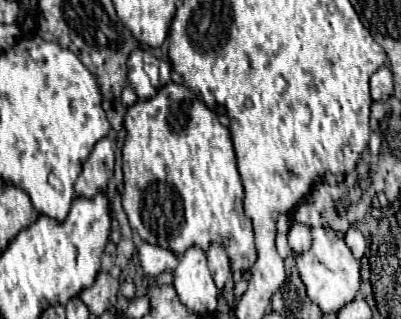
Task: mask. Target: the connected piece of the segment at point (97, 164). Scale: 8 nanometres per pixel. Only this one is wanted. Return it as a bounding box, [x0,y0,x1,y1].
[76,138,116,198]

